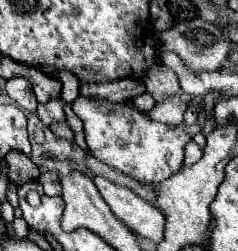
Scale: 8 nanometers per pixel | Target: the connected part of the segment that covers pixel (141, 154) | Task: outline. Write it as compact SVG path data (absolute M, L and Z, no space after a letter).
M77 96L73 102L73 112L83 120L85 142L91 154L103 160L107 166L121 170L123 174L145 182L157 184L183 166L185 144L201 130L201 120L193 126L185 122L171 126L151 120L145 112L137 110L133 102L109 102L99 96Z

